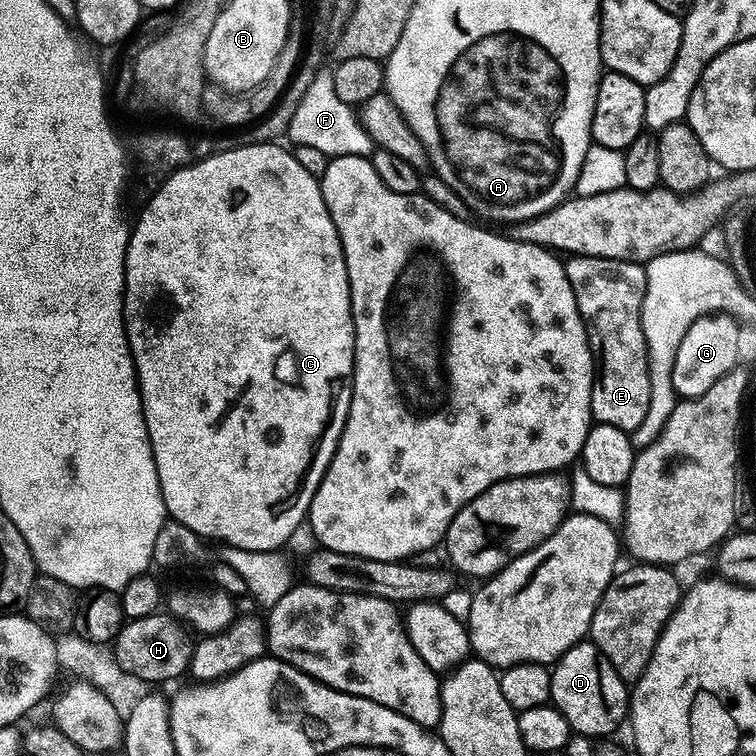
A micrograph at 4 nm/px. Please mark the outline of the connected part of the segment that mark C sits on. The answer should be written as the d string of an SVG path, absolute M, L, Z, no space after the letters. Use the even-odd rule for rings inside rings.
M273 142L216 150L211 156L165 176L131 225L124 263L124 329L136 364L136 379L140 381L146 430L167 515L205 541L221 540L224 546L260 552L283 549L296 527L305 523L310 502L340 442L348 417L354 358L350 282L338 230L330 218L330 210L326 210L319 179L310 175L289 149L287 152L280 146Z

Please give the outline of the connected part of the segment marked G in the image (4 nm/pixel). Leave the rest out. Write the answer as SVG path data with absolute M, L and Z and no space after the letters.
M727 314L703 316L686 330L686 338L682 338L682 346L678 346L678 354L674 354L672 367L672 386L677 397L691 398L706 394L722 374L737 367L738 361L738 332L740 324Z

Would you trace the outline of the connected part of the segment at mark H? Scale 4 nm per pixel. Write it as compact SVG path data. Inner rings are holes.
M157 614L128 620L117 634L111 651L118 666L126 674L134 674L152 686L160 686L163 680L176 680L188 672L188 663L192 661L193 641L188 641L185 627L168 614Z

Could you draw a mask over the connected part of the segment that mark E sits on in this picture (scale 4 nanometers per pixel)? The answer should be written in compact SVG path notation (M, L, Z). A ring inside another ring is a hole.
M588 257L590 282L598 278L598 336L588 338L592 348L594 375L592 378L592 418L595 423L618 426L618 430L636 434L644 428L644 419L650 410L650 370L648 369L648 347L646 334L642 334L642 298L646 294L645 265L635 260L615 260L614 258Z

